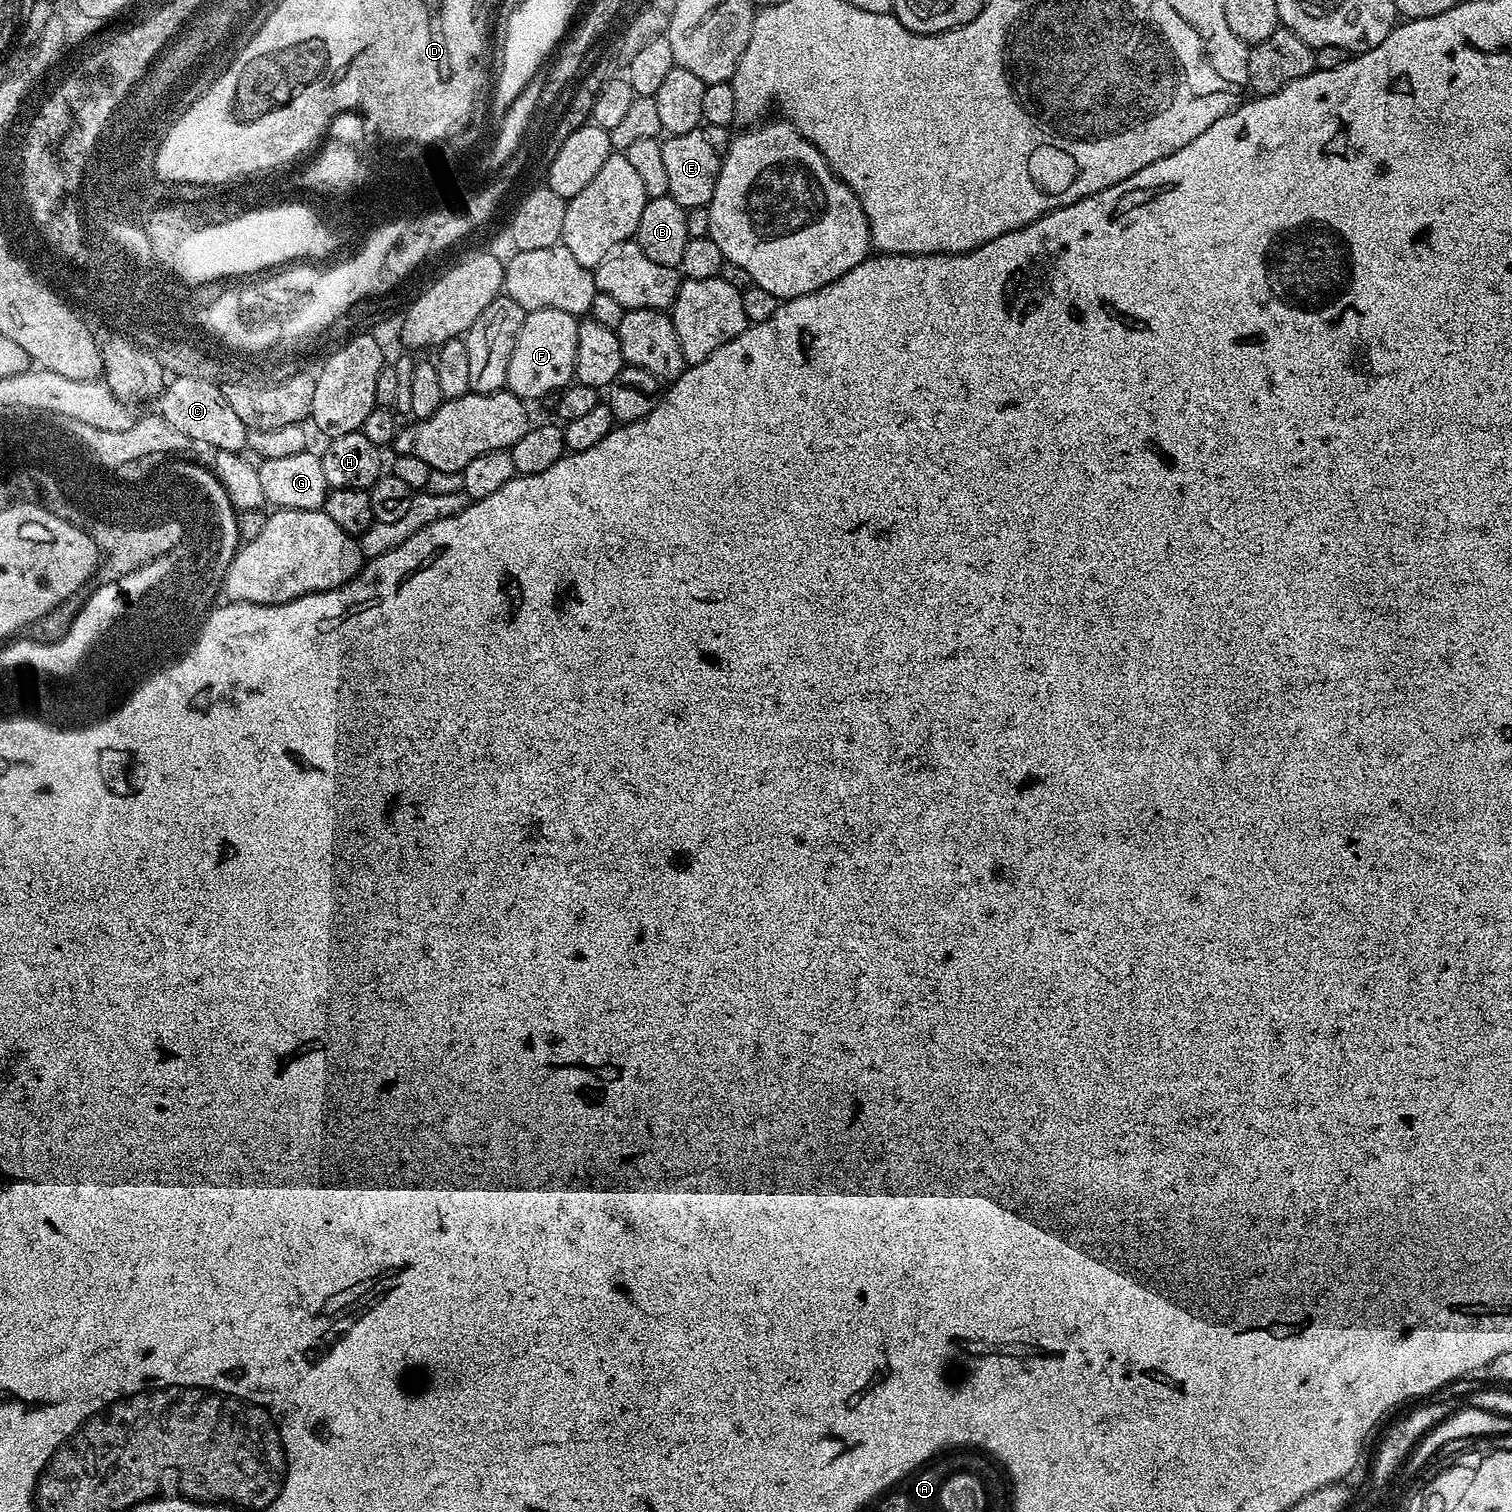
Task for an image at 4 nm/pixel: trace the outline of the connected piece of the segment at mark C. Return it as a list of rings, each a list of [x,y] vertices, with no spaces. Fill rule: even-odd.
[[[203,375],[177,376],[169,379],[158,397],[158,414],[185,440],[197,440],[216,452],[245,451],[249,428],[238,418],[234,406],[226,402],[226,396],[215,379],[203,380]]]

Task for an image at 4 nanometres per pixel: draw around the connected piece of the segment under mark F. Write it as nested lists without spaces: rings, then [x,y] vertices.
[[[534,310],[527,313],[522,322],[522,330],[518,330],[518,338],[514,342],[514,354],[510,354],[510,370],[506,370],[507,391],[513,392],[525,402],[540,402],[544,395],[551,392],[559,393],[573,383],[576,375],[577,350],[577,317],[566,314],[566,310]]]

